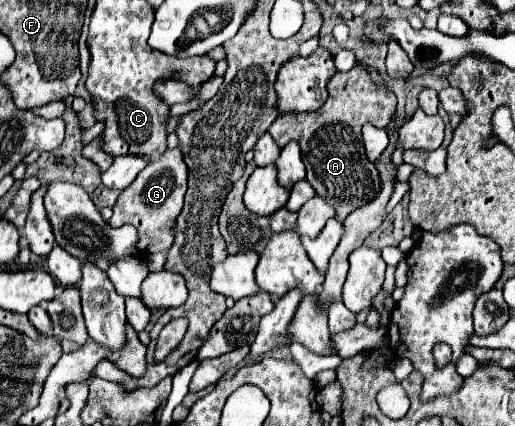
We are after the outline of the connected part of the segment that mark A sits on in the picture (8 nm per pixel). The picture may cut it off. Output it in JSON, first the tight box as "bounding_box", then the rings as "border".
{"bounding_box":[268,64,396,220],"border":[[[360,64],[348,72],[336,72],[326,90],[330,98],[322,108],[314,112],[284,112],[276,118],[268,132],[280,148],[290,140],[296,140],[302,146],[306,180],[312,184],[316,194],[336,210],[336,218],[344,220],[352,210],[366,206],[380,192],[380,172],[366,156],[362,126],[372,122],[378,128],[386,128],[396,112],[396,96],[394,92],[378,90]]]}

